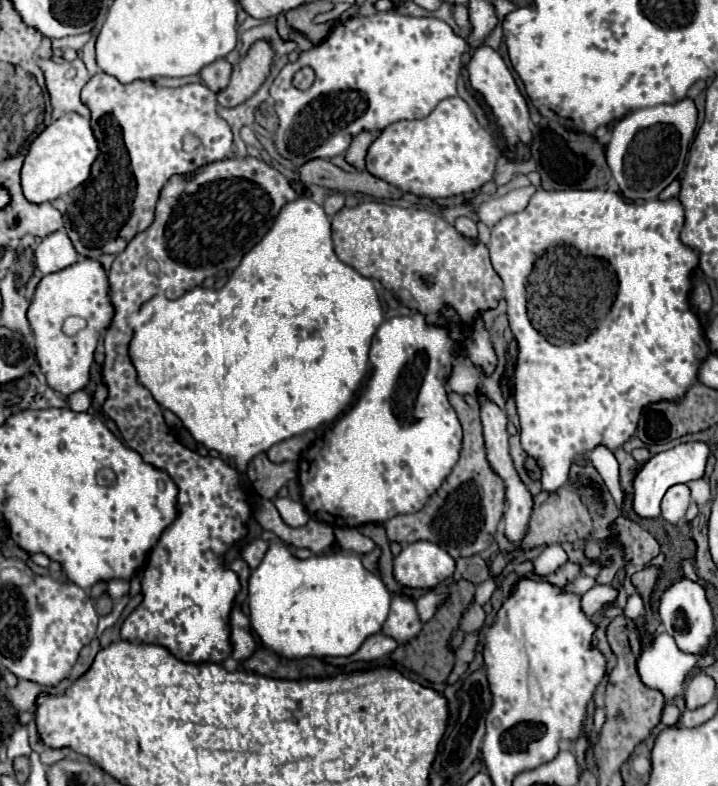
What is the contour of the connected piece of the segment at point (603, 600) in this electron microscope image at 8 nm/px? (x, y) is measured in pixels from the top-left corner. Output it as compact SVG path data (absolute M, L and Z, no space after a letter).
M596 584L592 590L588 590L588 592L582 596L582 610L584 610L588 616L592 616L592 614L600 612L604 606L614 604L616 598L618 598L618 590L616 590L616 588Z

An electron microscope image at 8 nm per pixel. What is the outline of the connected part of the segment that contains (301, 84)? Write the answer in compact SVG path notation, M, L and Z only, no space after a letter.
M302 68L302 70L298 70L298 74L294 76L294 86L300 88L300 90L310 88L312 82L314 82L314 70L312 70L312 68Z

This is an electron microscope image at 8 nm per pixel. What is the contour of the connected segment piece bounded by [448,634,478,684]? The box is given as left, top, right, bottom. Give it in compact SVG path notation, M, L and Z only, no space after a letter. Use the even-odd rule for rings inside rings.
M472 634L468 638L464 638L462 646L456 650L456 662L454 662L454 670L448 676L448 684L454 684L470 666L472 658L474 658L474 648L478 642L478 634Z

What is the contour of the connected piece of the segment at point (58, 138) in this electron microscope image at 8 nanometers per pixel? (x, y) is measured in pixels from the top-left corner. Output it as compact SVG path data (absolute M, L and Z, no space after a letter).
M76 112L58 118L56 122L46 126L44 132L38 134L30 144L28 156L22 166L22 190L26 194L26 200L32 204L42 204L72 192L72 188L78 188L80 184L84 184L84 180L88 180L98 154L98 142L88 118Z

